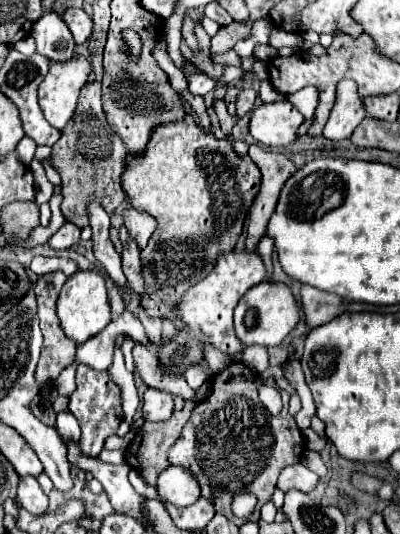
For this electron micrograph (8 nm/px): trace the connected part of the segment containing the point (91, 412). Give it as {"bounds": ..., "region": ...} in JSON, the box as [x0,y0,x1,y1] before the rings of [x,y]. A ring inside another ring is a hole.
{"bounds":[69,365,123,457],"region":[[[87,365],[77,367],[77,389],[69,397],[69,411],[77,417],[81,425],[81,441],[79,449],[87,457],[97,457],[103,449],[103,441],[113,435],[123,421],[123,409],[121,409],[121,389],[111,383],[107,371],[95,371]]]}

